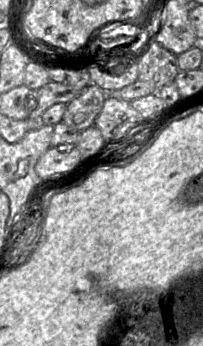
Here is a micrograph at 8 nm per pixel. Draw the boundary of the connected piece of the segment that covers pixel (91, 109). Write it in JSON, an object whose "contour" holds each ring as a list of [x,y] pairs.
{"contour":[[[89,84],[81,94],[67,104],[62,121],[70,128],[83,131],[94,125],[101,112],[107,93],[95,84]]]}

